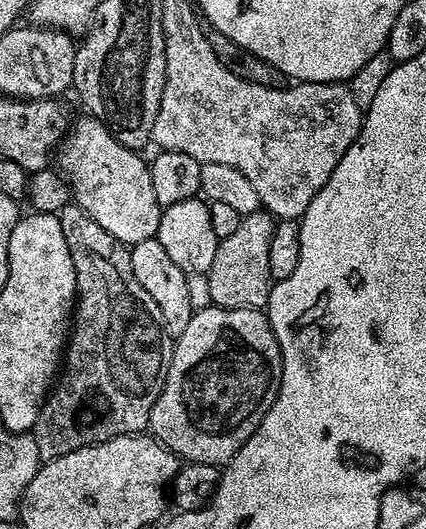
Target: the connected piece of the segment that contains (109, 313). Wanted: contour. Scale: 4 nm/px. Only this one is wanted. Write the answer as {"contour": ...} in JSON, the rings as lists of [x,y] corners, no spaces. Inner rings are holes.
{"contour":[[[66,205],[57,216],[60,227],[64,227],[68,251],[72,251],[78,296],[60,376],[42,404],[38,422],[32,430],[32,440],[43,462],[55,461],[60,455],[68,455],[68,451],[85,445],[99,445],[113,437],[141,434],[150,424],[150,412],[168,379],[174,350],[172,338],[162,326],[156,299],[152,299],[132,275],[129,248],[108,235],[108,231],[79,205]]]}

